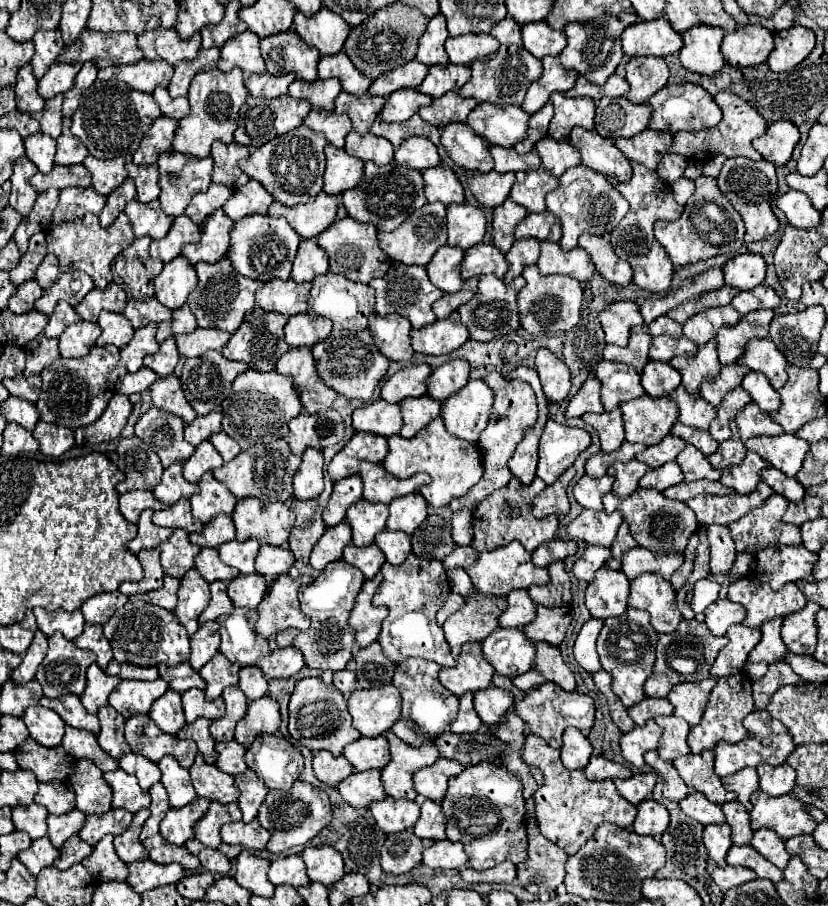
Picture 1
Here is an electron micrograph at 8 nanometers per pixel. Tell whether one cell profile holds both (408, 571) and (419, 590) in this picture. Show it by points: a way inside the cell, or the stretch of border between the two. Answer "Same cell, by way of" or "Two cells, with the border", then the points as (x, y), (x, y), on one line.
Same cell, by way of (416, 581)

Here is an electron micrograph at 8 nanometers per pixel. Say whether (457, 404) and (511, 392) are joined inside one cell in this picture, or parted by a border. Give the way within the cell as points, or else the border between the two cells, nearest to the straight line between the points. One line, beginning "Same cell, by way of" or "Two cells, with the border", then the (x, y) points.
Two cells, with the border (478, 445), (480, 433), (486, 428), (486, 425), (490, 420), (490, 415), (492, 414), (495, 397), (494, 390), (484, 381), (484, 378)

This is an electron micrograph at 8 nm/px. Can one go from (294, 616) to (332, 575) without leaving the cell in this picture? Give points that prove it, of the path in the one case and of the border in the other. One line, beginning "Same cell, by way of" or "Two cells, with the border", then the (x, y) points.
Two cells, with the border (275, 638), (284, 629), (296, 628), (300, 629), (300, 631), (305, 631), (310, 628), (310, 618), (300, 607), (299, 590), (301, 587)

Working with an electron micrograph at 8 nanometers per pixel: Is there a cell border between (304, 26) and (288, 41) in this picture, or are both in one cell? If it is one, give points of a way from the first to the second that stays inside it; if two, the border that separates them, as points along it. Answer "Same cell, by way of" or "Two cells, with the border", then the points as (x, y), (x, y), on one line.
Two cells, with the border (292, 28), (306, 42), (306, 45), (309, 45), (310, 47), (317, 49), (317, 52), (319, 52), (321, 57)

